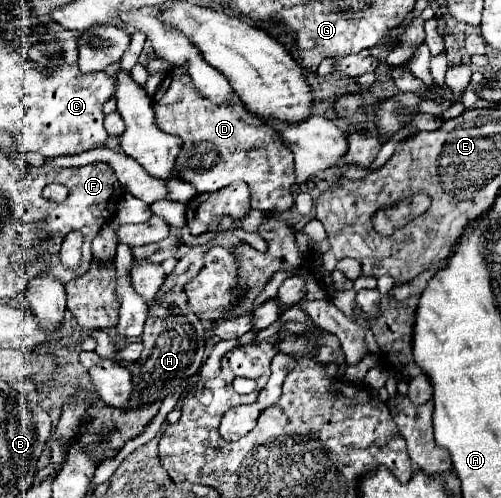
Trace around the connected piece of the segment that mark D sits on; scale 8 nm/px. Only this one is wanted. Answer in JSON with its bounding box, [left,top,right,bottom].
[152,67,296,213]

